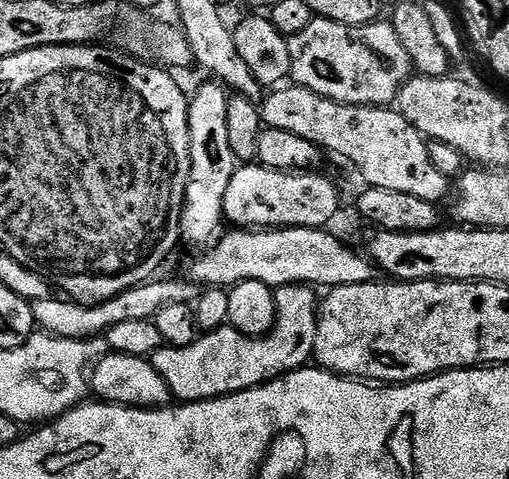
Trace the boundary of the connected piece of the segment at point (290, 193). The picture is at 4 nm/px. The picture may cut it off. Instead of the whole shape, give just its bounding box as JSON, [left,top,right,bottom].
[223,164,341,230]

